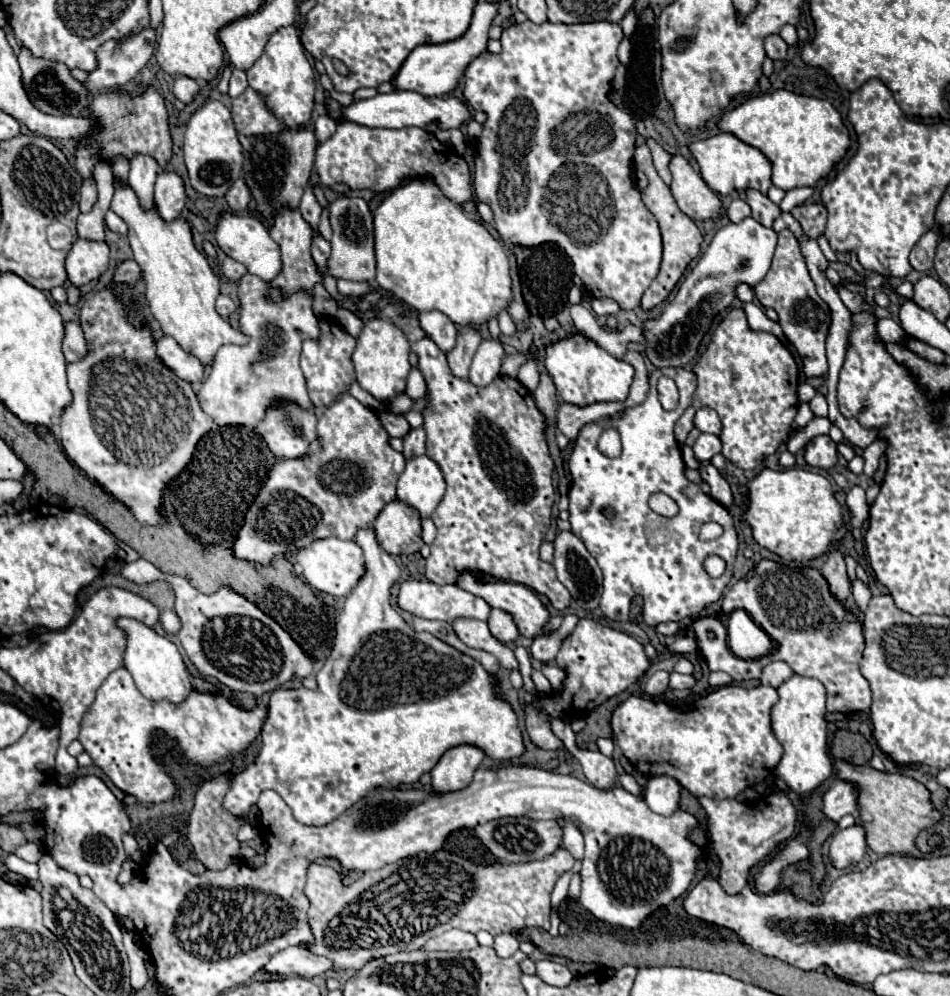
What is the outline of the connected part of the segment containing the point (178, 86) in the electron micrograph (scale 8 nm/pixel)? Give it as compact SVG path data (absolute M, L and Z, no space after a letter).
M178 77L174 81L174 95L176 99L180 99L182 103L190 103L198 93L198 83L190 77Z

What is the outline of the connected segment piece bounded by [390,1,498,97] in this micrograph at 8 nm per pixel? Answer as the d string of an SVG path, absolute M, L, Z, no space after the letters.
M482 1L482 3L476 5L472 23L462 37L458 37L454 41L448 41L448 43L442 43L442 45L418 45L406 57L406 61L402 63L398 73L390 79L394 89L416 91L416 93L426 95L426 97L440 97L440 95L452 93L458 87L460 77L464 75L464 69L470 65L470 61L474 61L474 57L478 57L482 51L486 51L488 29L490 29L496 13L498 13L498 3Z

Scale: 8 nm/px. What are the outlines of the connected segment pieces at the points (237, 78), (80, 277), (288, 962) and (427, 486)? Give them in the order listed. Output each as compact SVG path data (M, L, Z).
M234 69L232 71L232 77L230 77L230 91L228 91L228 95L230 97L238 97L246 87L248 87L246 73L240 71L240 69Z
M78 239L66 257L68 281L74 287L82 287L98 279L100 275L106 273L108 259L110 259L110 249L104 241L96 243Z
M288 947L284 951L278 951L264 967L262 971L266 973L274 973L280 977L290 977L290 975L298 975L298 977L318 977L322 973L328 973L332 967L332 963L326 957L314 955L304 947Z
M426 455L406 461L406 469L398 477L398 485L396 487L398 487L398 501L414 507L420 513L422 519L432 515L432 511L438 507L438 503L440 503L440 499L444 497L444 491L446 491L446 483L444 483L440 467Z

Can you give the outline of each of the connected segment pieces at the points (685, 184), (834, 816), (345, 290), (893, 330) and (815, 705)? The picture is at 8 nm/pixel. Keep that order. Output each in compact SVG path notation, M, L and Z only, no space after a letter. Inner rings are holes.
M674 155L670 161L672 171L672 195L678 203L678 207L694 221L706 221L706 219L720 219L722 215L722 201L718 195L708 189L708 185L702 181L702 177L690 167L688 159L682 155Z
M838 779L834 787L824 795L824 815L832 821L840 821L848 813L858 811L858 787L850 781Z
M343 279L337 281L337 290L342 295L358 296L368 289L370 289L368 282L353 282Z
M880 319L878 335L882 337L882 341L892 341L892 343L904 343L906 339L910 339L910 335L894 319Z
M792 675L786 683L778 687L778 695L780 701L772 709L772 731L784 747L784 755L776 767L776 777L784 779L784 783L800 799L808 799L812 791L834 771L828 751L828 727L824 719L826 689L818 679Z

